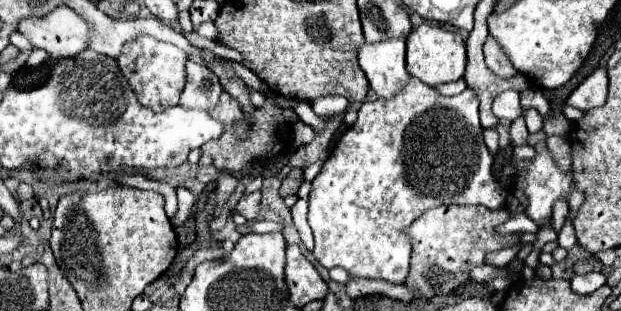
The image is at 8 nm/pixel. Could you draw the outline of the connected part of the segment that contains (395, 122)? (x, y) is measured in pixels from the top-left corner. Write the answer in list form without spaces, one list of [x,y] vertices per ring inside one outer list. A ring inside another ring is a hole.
[[[412,77],[408,81],[408,85],[404,87],[402,93],[398,93],[396,97],[392,97],[390,101],[372,101],[372,103],[364,103],[358,109],[358,119],[356,123],[346,131],[346,135],[342,135],[342,139],[338,141],[338,145],[334,147],[332,155],[322,163],[320,173],[314,177],[312,181],[312,191],[310,191],[310,207],[308,207],[308,223],[314,231],[314,251],[312,255],[320,261],[320,265],[324,265],[326,269],[332,267],[344,267],[350,275],[354,277],[366,277],[366,279],[384,279],[390,283],[404,283],[406,275],[408,275],[408,267],[410,267],[410,241],[404,235],[404,229],[416,219],[420,217],[426,209],[432,209],[436,205],[444,205],[444,203],[456,203],[456,205],[484,205],[488,209],[498,209],[502,207],[502,203],[506,201],[506,191],[498,185],[498,181],[492,177],[492,155],[486,149],[484,141],[482,141],[482,125],[478,119],[478,101],[476,101],[476,91],[472,87],[466,87],[460,95],[454,97],[444,97],[440,95],[436,89],[428,87],[426,83],[422,83],[420,79]]]

